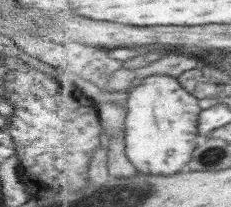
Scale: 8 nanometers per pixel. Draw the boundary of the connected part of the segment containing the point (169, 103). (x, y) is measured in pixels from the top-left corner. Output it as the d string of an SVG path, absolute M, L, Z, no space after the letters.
M156 74L144 80L140 88L127 95L127 156L139 172L146 174L176 174L182 172L201 143L202 106L179 79Z

